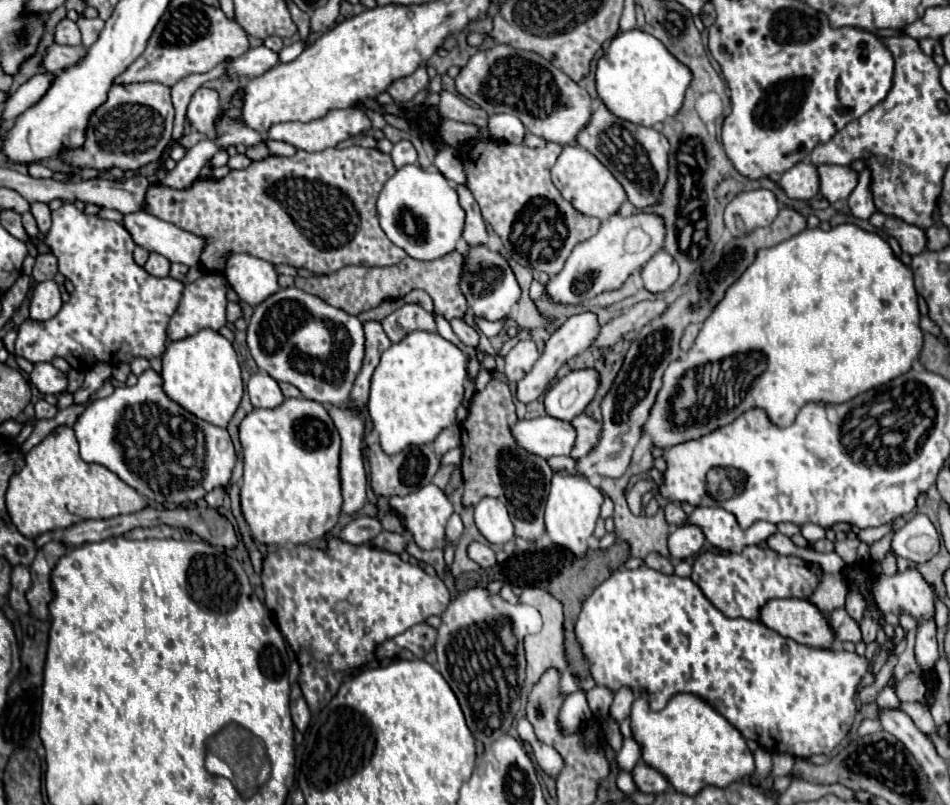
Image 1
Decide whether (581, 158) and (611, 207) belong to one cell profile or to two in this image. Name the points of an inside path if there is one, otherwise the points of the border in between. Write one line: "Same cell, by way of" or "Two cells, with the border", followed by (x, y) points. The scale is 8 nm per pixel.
Same cell, by way of (596, 183)

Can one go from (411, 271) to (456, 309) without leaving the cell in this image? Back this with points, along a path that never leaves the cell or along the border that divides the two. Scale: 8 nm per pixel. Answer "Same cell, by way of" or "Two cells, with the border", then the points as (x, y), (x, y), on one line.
Same cell, by way of (437, 294)

